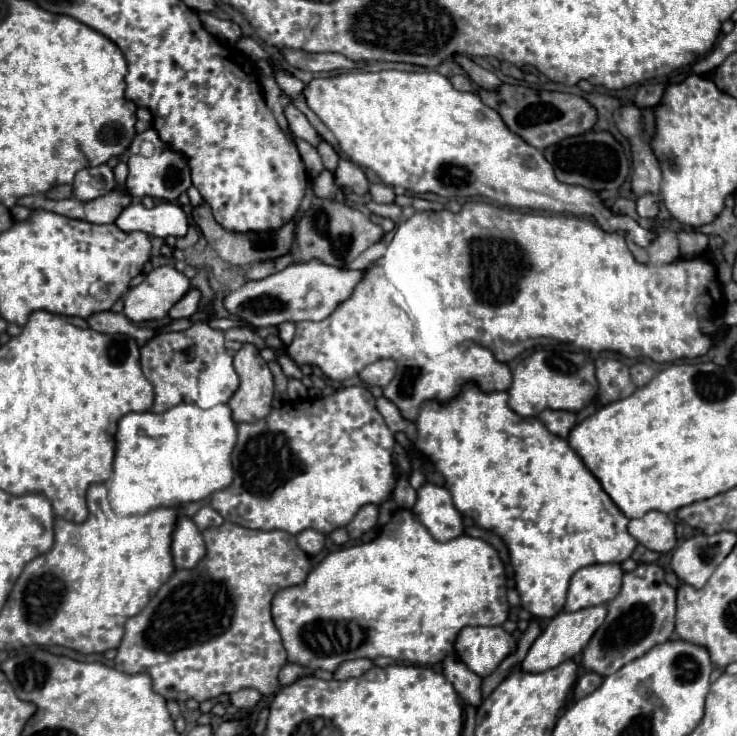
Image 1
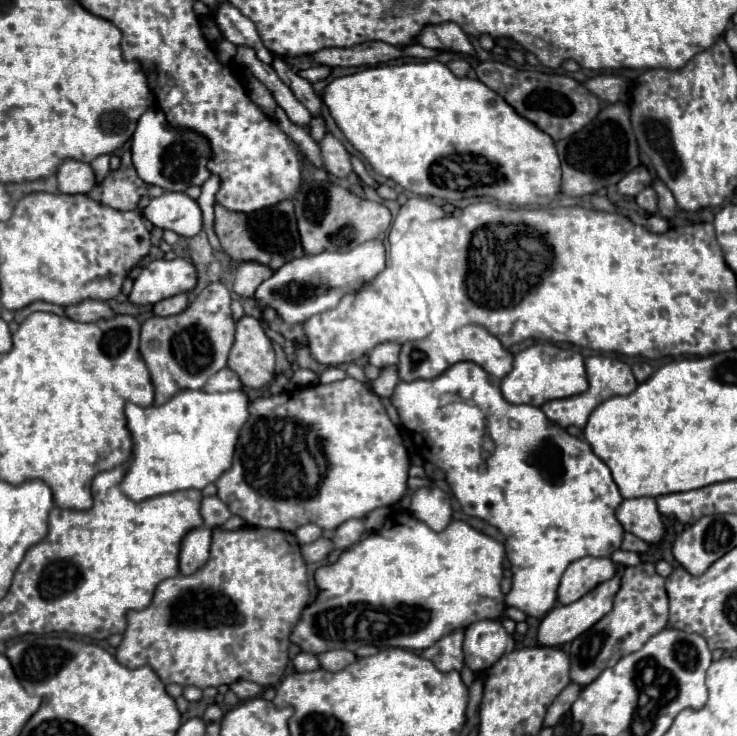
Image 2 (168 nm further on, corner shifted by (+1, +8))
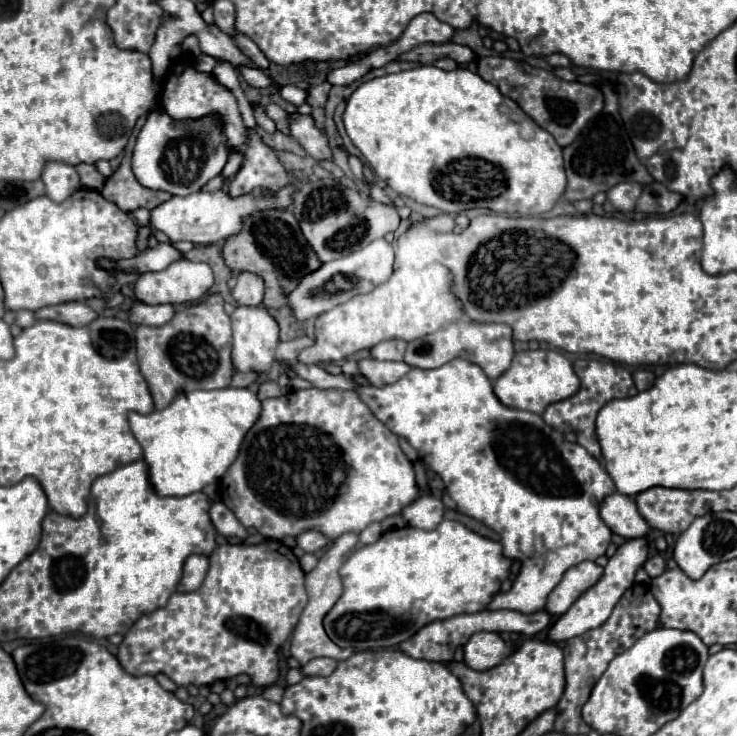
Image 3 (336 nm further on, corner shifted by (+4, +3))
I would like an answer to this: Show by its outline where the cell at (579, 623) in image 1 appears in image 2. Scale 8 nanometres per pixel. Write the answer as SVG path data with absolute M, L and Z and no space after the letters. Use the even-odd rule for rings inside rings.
M622 568L618 570L618 574L608 580L608 582L602 582L600 586L596 586L592 592L588 592L586 596L582 596L580 600L568 604L568 606L554 606L546 618L540 622L540 628L538 628L538 644L540 646L546 646L546 648L554 648L554 646L564 646L568 642L572 642L574 638L578 638L580 634L584 634L592 624L596 624L602 616L606 616L610 610L612 610L612 600L614 600L614 594L618 592L620 588L620 576L622 576Z

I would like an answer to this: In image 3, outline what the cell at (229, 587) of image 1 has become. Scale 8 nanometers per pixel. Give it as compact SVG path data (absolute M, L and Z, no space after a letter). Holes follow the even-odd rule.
M263 541L259 545L219 545L213 555L209 557L209 571L207 571L207 577L203 581L203 585L193 591L193 593L173 593L169 603L153 613L147 613L143 615L127 633L125 633L125 639L123 643L119 645L119 653L117 653L117 659L121 663L121 667L131 673L131 675L157 675L157 673L165 673L169 679L173 679L177 685L181 687L187 687L187 685L211 685L213 681L221 681L221 679L231 679L235 675L241 675L241 673L247 673L251 675L253 683L259 685L259 687L267 687L267 685L273 685L277 681L277 675L279 675L279 669L277 669L277 651L279 647L287 641L287 637L293 633L297 621L299 621L299 615L303 611L303 607L307 605L307 593L305 593L305 573L303 569L299 567L299 561L297 557L293 555L293 551L283 545L281 541Z

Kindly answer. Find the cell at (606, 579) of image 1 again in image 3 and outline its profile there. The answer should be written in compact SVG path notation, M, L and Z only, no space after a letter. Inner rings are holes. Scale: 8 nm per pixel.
M583 561L579 565L569 567L563 573L559 585L549 593L545 611L553 615L563 615L581 593L585 593L601 579L601 575L603 575L603 567L599 567L595 561Z

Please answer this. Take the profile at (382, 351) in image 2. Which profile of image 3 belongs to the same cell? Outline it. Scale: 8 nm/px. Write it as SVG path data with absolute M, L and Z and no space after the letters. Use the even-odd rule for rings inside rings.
M389 339L389 341L381 341L379 345L375 345L371 349L371 357L383 359L383 361L401 361L405 349L407 349L407 341Z

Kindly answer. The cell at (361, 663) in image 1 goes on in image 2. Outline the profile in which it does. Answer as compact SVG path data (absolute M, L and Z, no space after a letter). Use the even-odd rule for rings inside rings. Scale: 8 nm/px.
M324 652L318 656L320 664L324 670L328 672L340 672L340 668L346 668L348 664L354 664L356 662L356 654L354 652Z

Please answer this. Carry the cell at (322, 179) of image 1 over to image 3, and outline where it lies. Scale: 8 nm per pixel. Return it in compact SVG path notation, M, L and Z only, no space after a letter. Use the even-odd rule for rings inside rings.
M269 103L267 107L265 107L265 113L267 113L267 117L271 117L275 123L277 123L277 129L281 131L281 133L289 133L289 125L287 125L287 113L279 107L279 105L275 105L275 103Z

